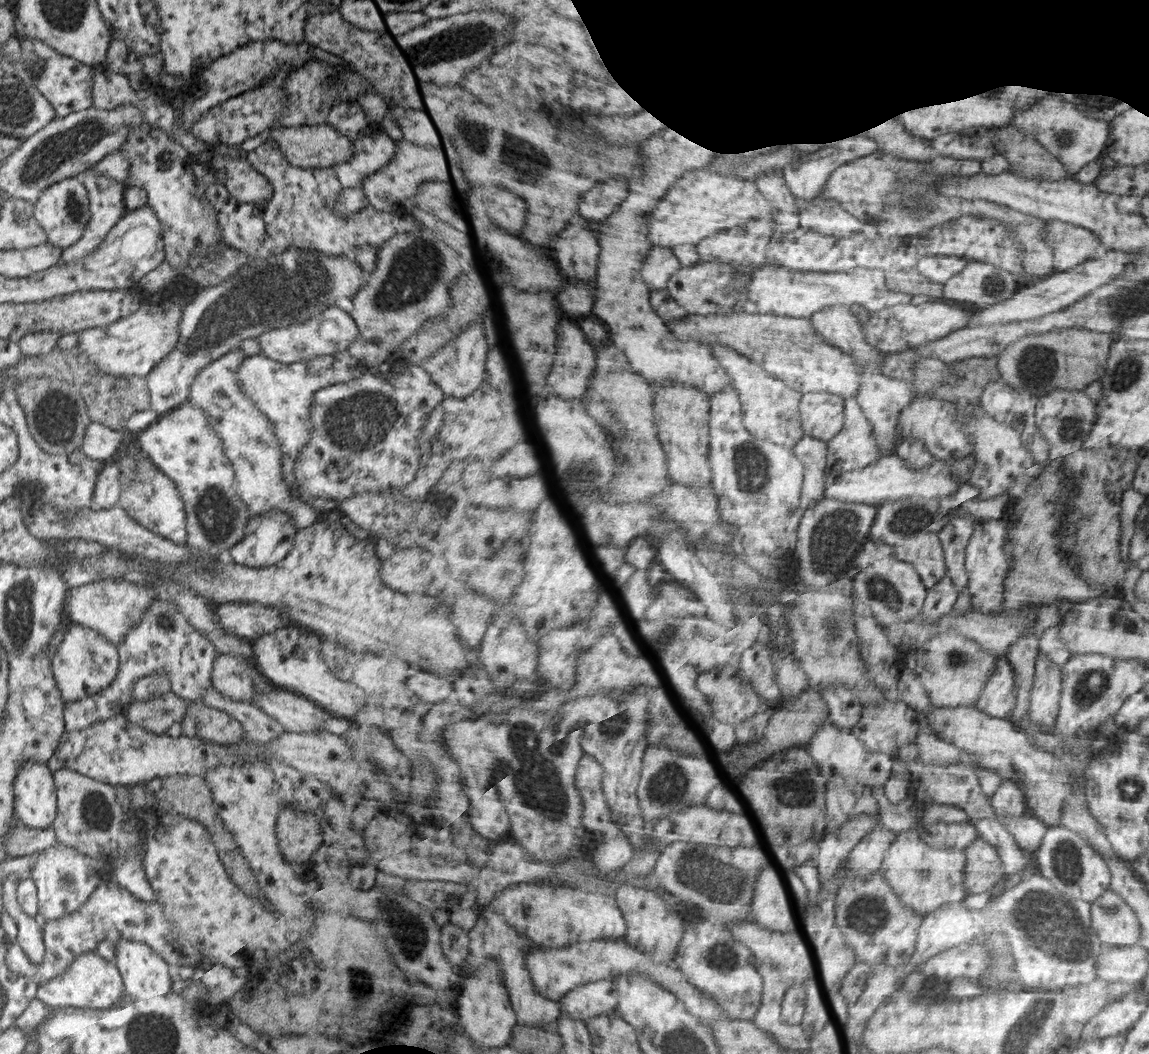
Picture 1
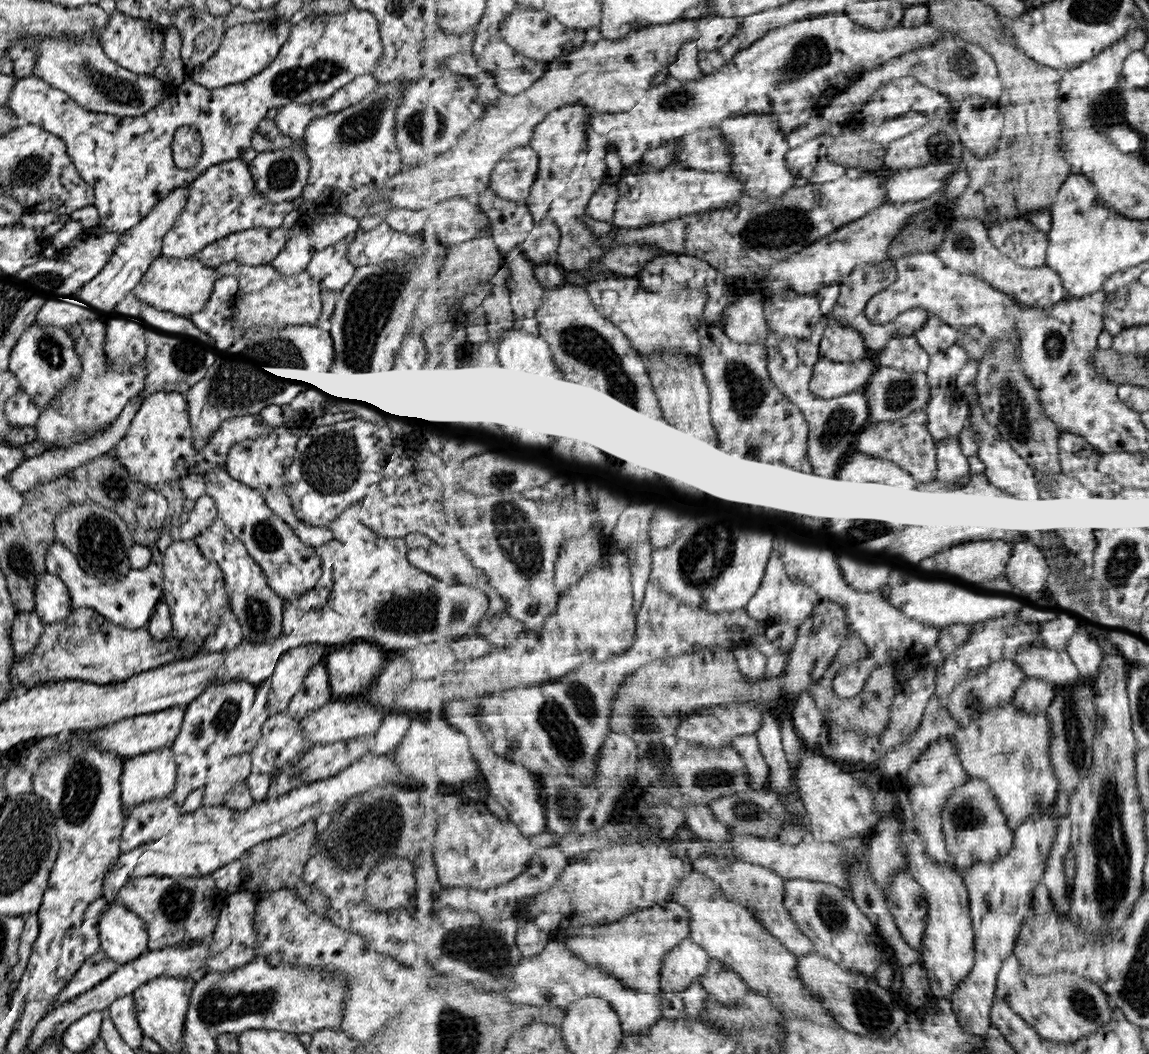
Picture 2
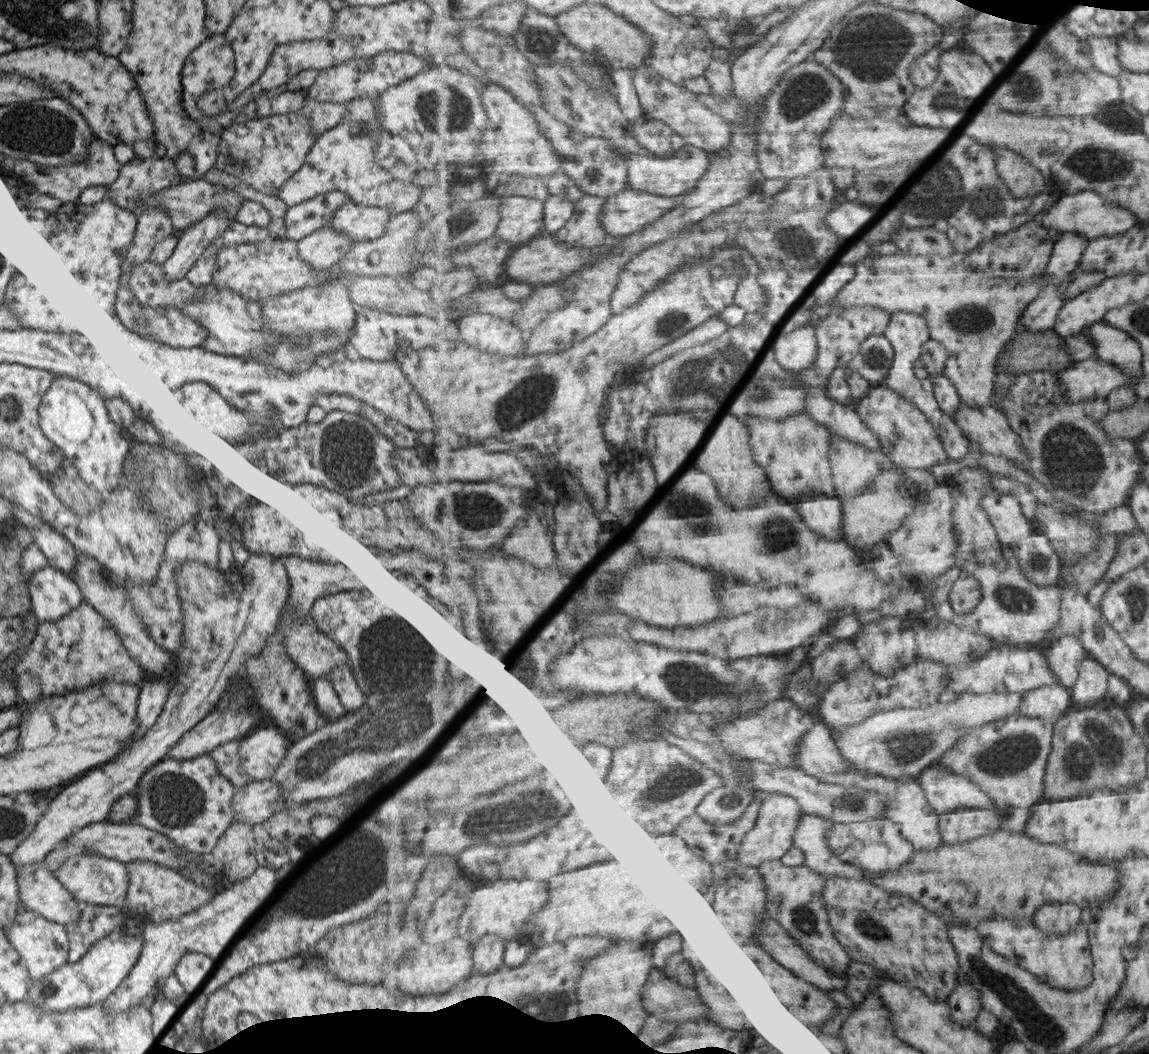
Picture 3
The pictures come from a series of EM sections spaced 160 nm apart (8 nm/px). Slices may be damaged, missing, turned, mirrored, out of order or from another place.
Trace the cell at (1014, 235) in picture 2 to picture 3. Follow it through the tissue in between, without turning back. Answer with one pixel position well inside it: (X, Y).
(991, 211)

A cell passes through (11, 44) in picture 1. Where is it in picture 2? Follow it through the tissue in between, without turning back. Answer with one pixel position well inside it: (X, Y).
(13, 249)

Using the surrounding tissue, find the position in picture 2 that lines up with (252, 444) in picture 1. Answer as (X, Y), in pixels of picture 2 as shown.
(256, 514)

